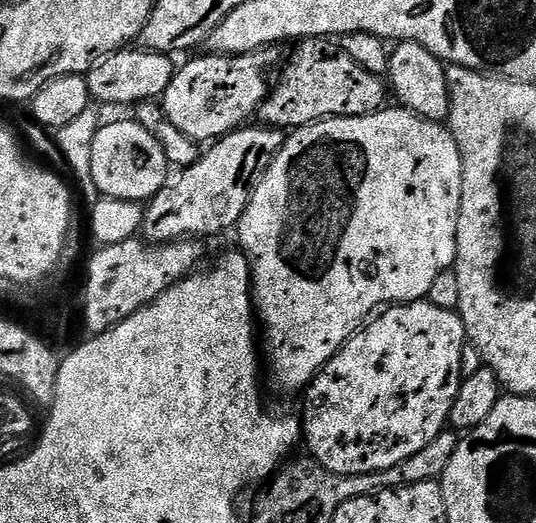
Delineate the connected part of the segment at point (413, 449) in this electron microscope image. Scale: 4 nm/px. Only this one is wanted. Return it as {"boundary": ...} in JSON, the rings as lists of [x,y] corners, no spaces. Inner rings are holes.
{"boundary":[[[428,299],[385,308],[340,348],[303,394],[302,433],[312,452],[309,454],[340,477],[380,473],[410,459],[410,455],[418,455],[449,424],[448,416],[460,390],[465,344],[459,312],[435,306]]]}

